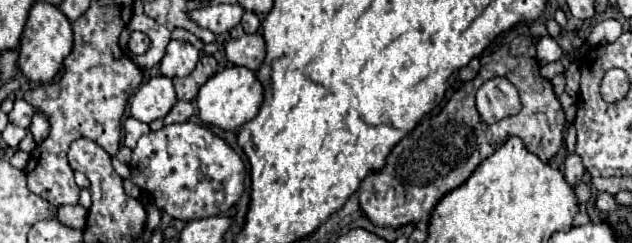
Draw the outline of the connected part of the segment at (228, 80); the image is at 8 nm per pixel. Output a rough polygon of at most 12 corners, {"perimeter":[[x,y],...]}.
{"perimeter":[[238,66],[196,96],[202,124],[238,130],[256,116],[262,86]]}

